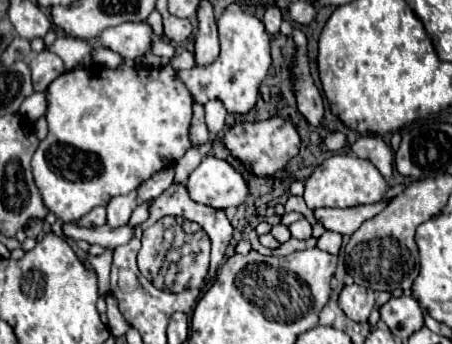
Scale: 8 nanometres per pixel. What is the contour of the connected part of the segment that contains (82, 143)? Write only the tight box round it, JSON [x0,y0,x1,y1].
[31,65,193,223]

